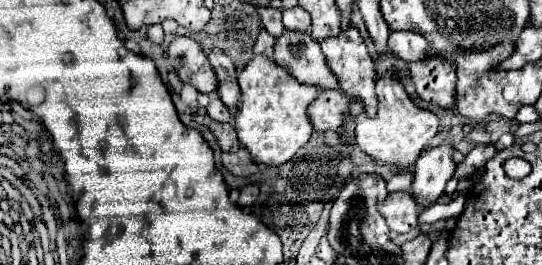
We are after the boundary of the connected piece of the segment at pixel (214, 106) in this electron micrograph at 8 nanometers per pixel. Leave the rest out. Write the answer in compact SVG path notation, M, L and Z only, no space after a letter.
M215 96L213 100L211 100L211 104L207 106L207 114L213 118L213 120L217 120L217 122L229 122L231 120L231 114L229 114L229 110L227 110L227 106Z

